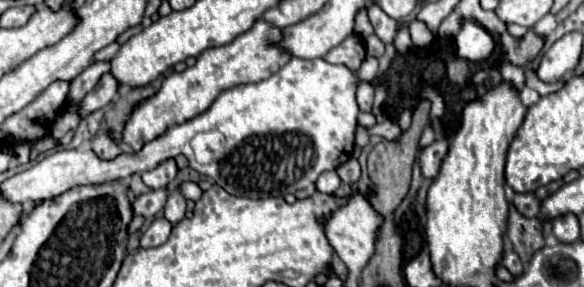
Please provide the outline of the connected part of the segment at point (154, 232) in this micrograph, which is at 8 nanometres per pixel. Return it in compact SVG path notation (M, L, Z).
M161 216L161 218L155 218L149 228L145 230L145 234L141 236L141 248L153 248L153 246L161 246L171 234L171 224L167 224L167 220Z

